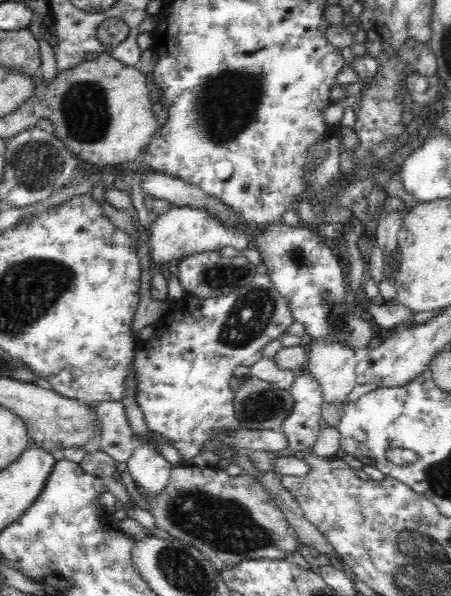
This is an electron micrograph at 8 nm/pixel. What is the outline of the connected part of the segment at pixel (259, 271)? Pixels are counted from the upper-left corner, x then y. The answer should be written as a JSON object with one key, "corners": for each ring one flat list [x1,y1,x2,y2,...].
{"corners":[[232,247,220,250,222,258,246,257,255,268,256,274,250,286,244,290,234,291,231,295,198,299,190,294,184,294,181,299,171,301,169,311,154,324,156,336,148,339,144,346,135,350,134,399,144,413,151,433,158,433,170,446,180,453,181,462,190,464,191,460,201,453,204,442,211,438,212,430,234,430,239,428,234,416,234,395,228,387,228,381,236,366,252,366,262,359,262,348,271,340,280,339,287,333,293,323,292,305,285,297,280,296,270,283,268,271,261,260,260,252,254,247,237,251]]}

